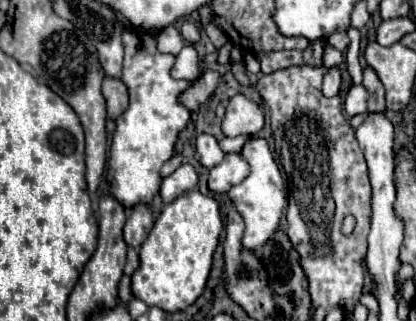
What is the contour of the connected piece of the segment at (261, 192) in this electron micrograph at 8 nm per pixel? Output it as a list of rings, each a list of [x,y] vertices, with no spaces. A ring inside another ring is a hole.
[[[250,138],[240,150],[240,156],[248,162],[250,174],[228,192],[228,198],[232,200],[234,208],[240,212],[246,224],[242,244],[250,250],[258,250],[278,230],[280,216],[283,215],[288,204],[286,179],[280,168],[276,166],[272,152],[268,148],[268,142],[264,138]]]

